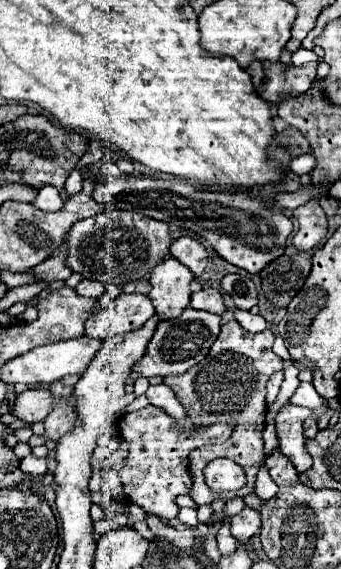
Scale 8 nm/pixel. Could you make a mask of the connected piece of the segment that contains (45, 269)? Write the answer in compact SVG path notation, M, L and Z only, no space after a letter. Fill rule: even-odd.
M59 253L59 255L53 255L49 259L45 259L43 263L35 265L31 269L31 273L35 275L37 281L45 281L45 283L51 283L51 281L65 281L69 275L71 275L71 269L65 265L65 253Z

